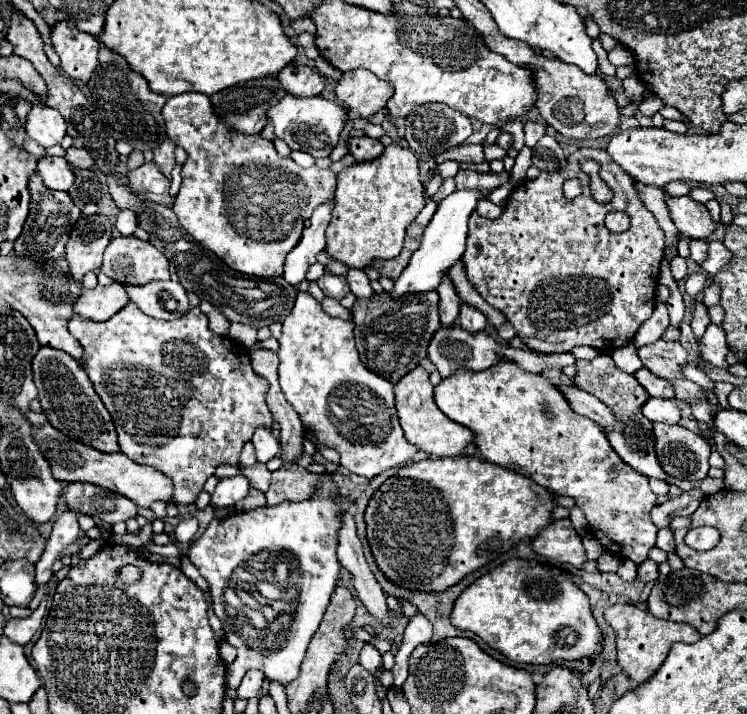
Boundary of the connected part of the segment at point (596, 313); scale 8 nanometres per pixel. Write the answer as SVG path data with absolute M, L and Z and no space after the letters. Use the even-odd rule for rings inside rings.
M580 148L580 150L576 150L572 156L568 156L568 164L566 164L566 168L562 168L560 172L552 172L552 174L542 172L536 180L524 180L524 182L520 182L520 184L512 190L512 194L510 194L510 198L508 198L508 202L506 202L504 212L502 212L500 218L488 220L488 218L480 218L478 214L472 214L470 220L468 220L468 240L466 240L466 250L464 250L462 262L464 262L464 266L466 266L466 276L468 276L468 280L470 280L470 282L474 284L474 288L482 294L482 298L484 298L492 308L504 312L504 316L508 318L508 322L514 324L514 328L516 328L516 332L518 332L520 338L534 338L534 340L524 340L530 348L534 348L534 350L538 350L538 352L568 352L568 350L572 350L574 346L592 346L592 348L596 348L596 350L612 352L612 350L616 350L616 348L622 348L622 346L630 344L632 338L634 338L634 334L636 334L636 330L652 316L652 310L654 310L654 304L656 304L656 280L658 280L658 270L660 270L662 258L664 258L664 232L660 232L660 226L658 226L654 214L644 206L644 202L642 202L642 198L640 198L640 192L638 192L638 188L636 188L636 184L634 184L634 180L632 180L616 162L612 162L612 158L610 158L604 150ZM584 158L592 158L592 160L596 160L596 162L600 164L600 178L602 178L602 180L612 188L612 192L614 192L614 200L612 200L612 202L608 202L608 204L598 204L598 202L590 196L590 176L580 170L580 160L584 160ZM570 178L576 178L576 180L580 180L580 184L582 184L582 194L576 196L574 200L568 200L568 198L564 196L564 192L562 192L562 184L564 184L566 180L570 180ZM616 210L626 212L626 214L630 216L630 228L628 228L626 232L620 232L620 234L610 232L610 230L604 226L604 216L606 216L608 212L616 212Z

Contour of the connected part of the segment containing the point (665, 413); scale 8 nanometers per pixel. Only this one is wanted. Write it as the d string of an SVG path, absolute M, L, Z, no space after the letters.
M648 398L642 406L642 414L652 422L664 422L664 424L678 424L680 410L672 400L662 398Z

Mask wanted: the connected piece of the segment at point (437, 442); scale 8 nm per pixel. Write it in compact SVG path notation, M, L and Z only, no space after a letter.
M424 368L410 370L396 386L396 410L400 418L400 426L404 430L404 436L410 444L414 444L418 450L424 450L430 456L458 456L464 452L464 448L472 442L472 430L466 426L460 426L452 422L434 402L434 386L428 380L428 372Z

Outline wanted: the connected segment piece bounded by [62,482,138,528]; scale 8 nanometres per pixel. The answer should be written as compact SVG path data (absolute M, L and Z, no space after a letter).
M68 482L62 490L62 500L68 510L88 514L106 528L138 514L138 508L128 498L86 482Z

